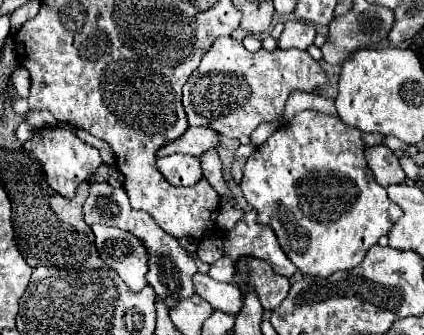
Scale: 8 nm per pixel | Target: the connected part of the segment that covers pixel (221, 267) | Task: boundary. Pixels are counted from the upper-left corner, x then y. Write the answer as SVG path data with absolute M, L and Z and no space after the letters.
M220 257L214 265L210 265L210 273L208 273L214 281L222 281L222 283L230 283L232 275L234 275L234 261L230 257Z

